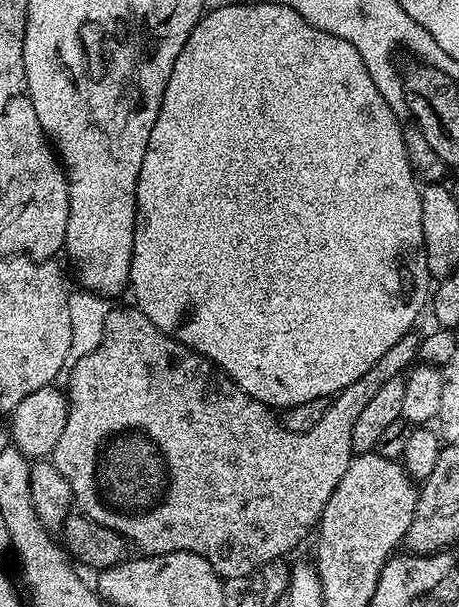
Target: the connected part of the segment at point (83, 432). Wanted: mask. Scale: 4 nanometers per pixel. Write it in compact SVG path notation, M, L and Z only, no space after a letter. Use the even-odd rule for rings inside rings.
M134 306L128 308L112 307L109 318L105 318L105 338L93 354L85 354L85 358L74 361L70 365L71 381L65 385L65 395L69 401L68 420L61 433L61 438L57 440L54 452L49 456L51 463L55 464L57 470L65 478L72 490L74 507L84 516L88 516L93 522L101 522L101 526L109 526L118 536L122 536L128 545L135 544L140 549L140 553L149 556L160 556L170 552L192 552L198 556L204 556L213 566L213 570L224 581L239 580L242 576L250 577L259 571L264 564L271 561L278 561L283 558L290 548L295 548L307 536L307 531L314 529L318 525L321 514L325 510L325 502L337 490L337 482L345 478L345 470L349 470L353 459L353 426L357 423L357 417L369 406L369 401L377 390L389 378L403 376L416 363L419 356L419 345L421 343L420 333L415 330L407 331L401 339L393 342L381 358L357 382L353 382L341 393L338 393L330 401L325 418L313 426L313 430L305 430L301 434L293 434L285 430L282 419L266 404L257 402L245 390L241 390L233 381L223 373L222 368L215 367L211 361L206 360L200 352L194 352L192 348L186 348L181 342L177 342L173 337L167 336L145 313L139 311Z

